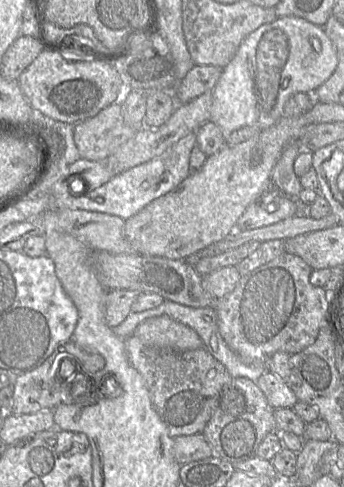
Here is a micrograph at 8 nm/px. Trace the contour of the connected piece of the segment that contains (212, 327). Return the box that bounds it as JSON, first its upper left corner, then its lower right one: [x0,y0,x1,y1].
[132,300,267,382]

